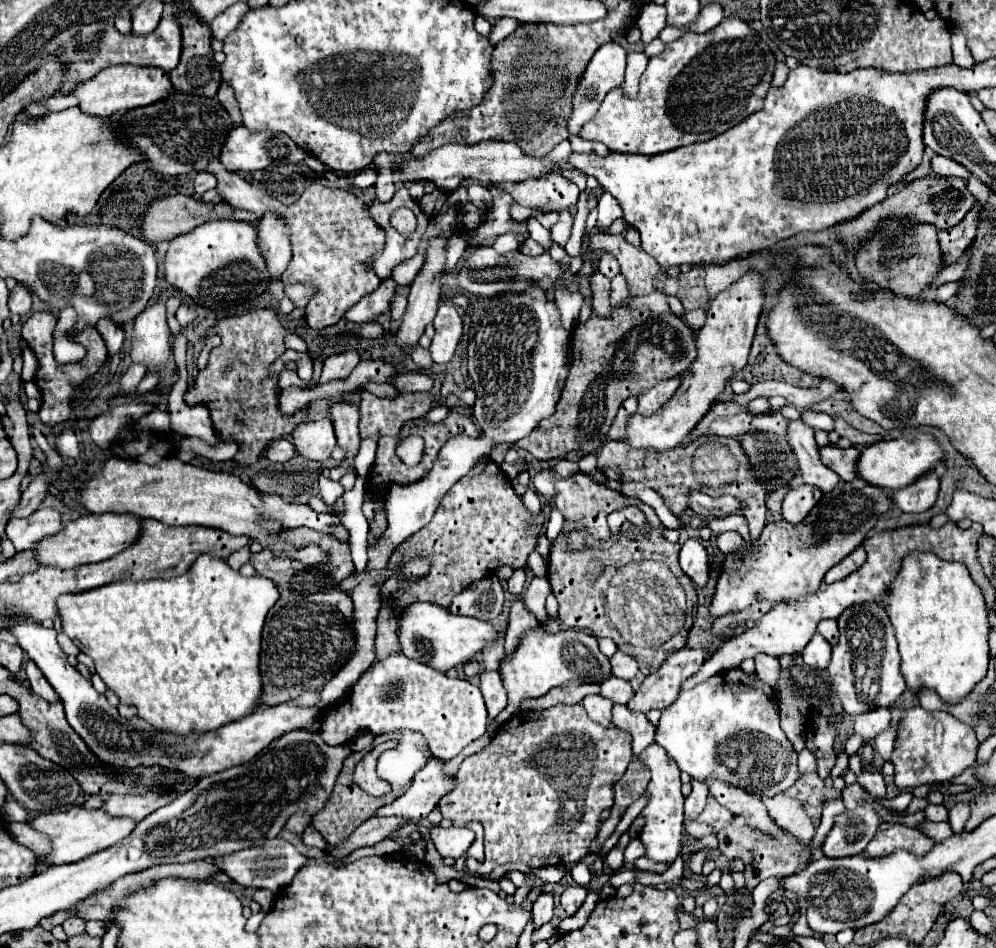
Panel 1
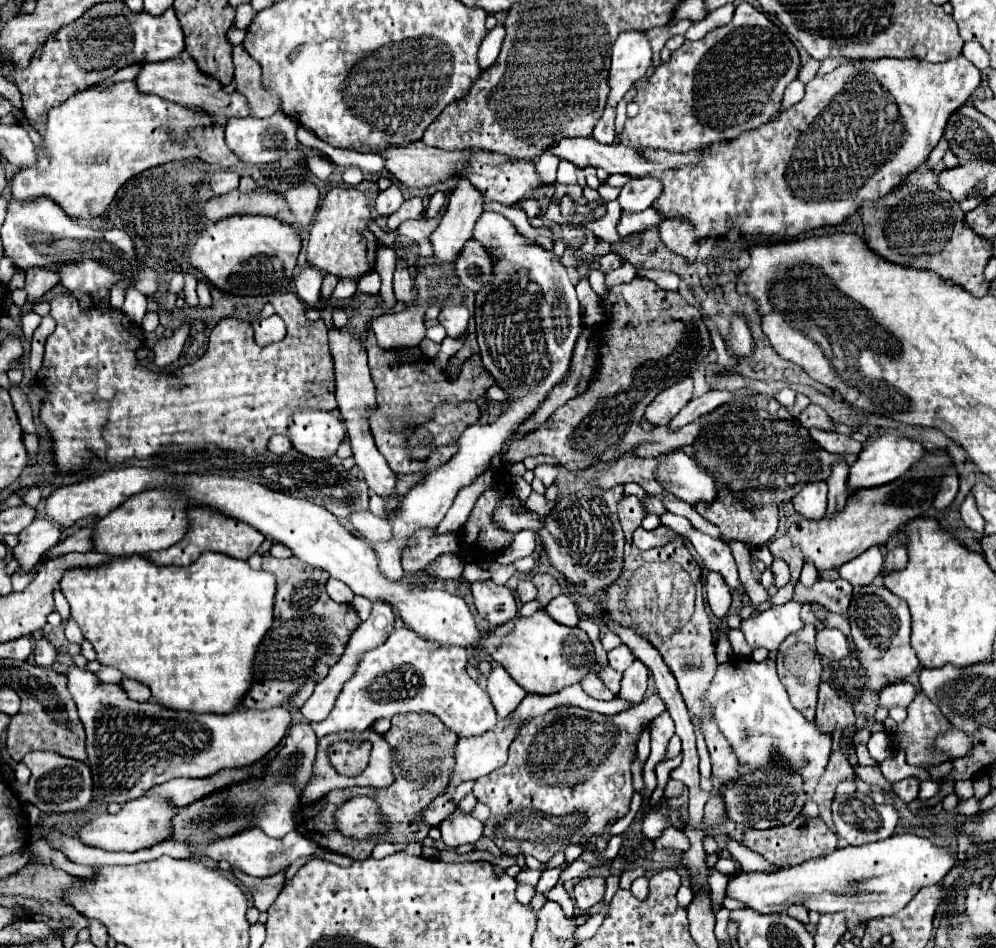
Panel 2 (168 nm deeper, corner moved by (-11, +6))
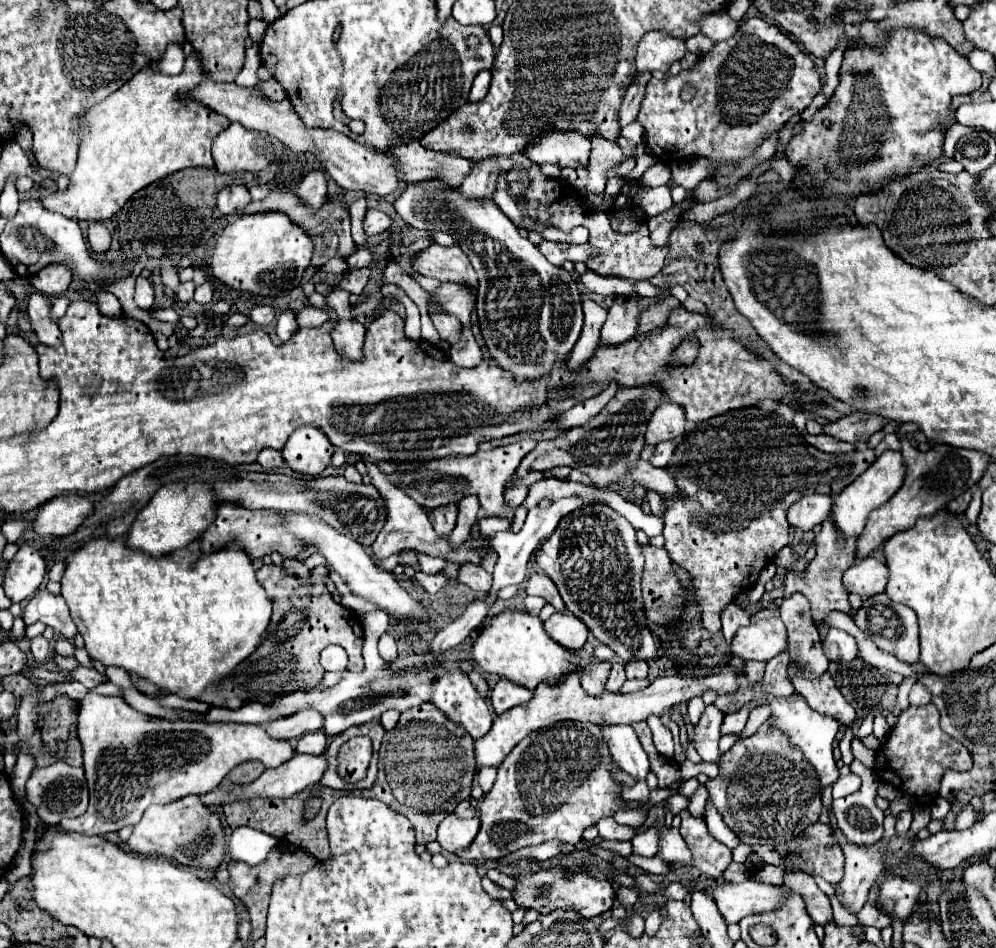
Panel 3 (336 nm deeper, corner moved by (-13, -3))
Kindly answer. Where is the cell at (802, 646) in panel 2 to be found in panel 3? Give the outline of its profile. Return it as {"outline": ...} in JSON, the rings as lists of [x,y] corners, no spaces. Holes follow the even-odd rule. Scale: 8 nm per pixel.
{"outline":[[[799,593],[783,597],[779,613],[789,635],[789,663],[809,669],[819,679],[827,671],[829,661],[821,651],[819,631],[811,619],[807,599]]]}

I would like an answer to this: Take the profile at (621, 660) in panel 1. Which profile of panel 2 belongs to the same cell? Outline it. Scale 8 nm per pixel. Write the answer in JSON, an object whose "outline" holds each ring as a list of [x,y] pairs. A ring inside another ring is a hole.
{"outline":[[[623,644],[609,652],[609,666],[615,668],[617,672],[625,672],[625,668],[631,666],[633,660],[635,660],[635,656],[633,656],[631,650],[629,650],[627,646],[623,646]]]}

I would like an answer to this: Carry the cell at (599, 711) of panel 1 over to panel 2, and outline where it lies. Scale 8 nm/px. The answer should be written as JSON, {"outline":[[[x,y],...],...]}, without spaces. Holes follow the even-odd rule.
{"outline":[[[589,672],[583,680],[581,680],[581,688],[591,696],[591,698],[597,698],[597,700],[613,700],[615,694],[603,684],[603,680],[597,676],[597,672]]]}

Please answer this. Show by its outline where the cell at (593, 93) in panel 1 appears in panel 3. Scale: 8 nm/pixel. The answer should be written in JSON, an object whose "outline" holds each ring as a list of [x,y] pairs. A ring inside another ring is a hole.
{"outline":[[[651,31],[637,43],[635,75],[655,71],[667,73],[669,65],[673,61],[679,61],[685,55],[685,51],[685,41],[679,41],[661,31]]]}

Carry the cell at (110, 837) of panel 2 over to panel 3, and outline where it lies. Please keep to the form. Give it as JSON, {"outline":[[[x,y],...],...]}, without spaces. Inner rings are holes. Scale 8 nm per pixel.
{"outline":[[[191,795],[167,805],[151,805],[143,813],[141,821],[133,827],[133,833],[127,839],[125,847],[143,857],[165,857],[175,859],[181,865],[215,869],[223,861],[225,831],[219,817],[213,811],[207,811],[207,807],[203,807],[199,799]]]}

